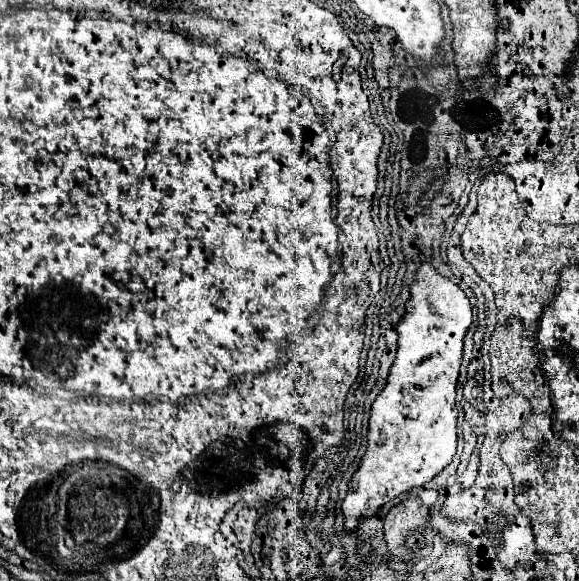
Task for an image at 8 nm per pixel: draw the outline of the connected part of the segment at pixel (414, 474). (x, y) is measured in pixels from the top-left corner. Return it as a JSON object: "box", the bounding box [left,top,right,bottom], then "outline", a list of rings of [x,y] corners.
{"box":[342,259,472,535],"outline":[[[420,259],[422,265],[418,267],[416,279],[410,283],[410,299],[406,301],[406,313],[400,319],[398,331],[398,351],[394,365],[390,367],[390,375],[386,379],[384,389],[376,397],[370,409],[370,423],[368,423],[368,449],[352,475],[348,495],[342,501],[344,511],[344,529],[350,535],[358,535],[360,519],[374,517],[378,509],[398,497],[404,491],[424,485],[432,477],[436,477],[454,457],[456,453],[456,383],[458,383],[458,369],[462,363],[462,339],[472,325],[472,311],[468,297],[464,291],[452,283],[450,279],[442,277],[428,259]]]}

